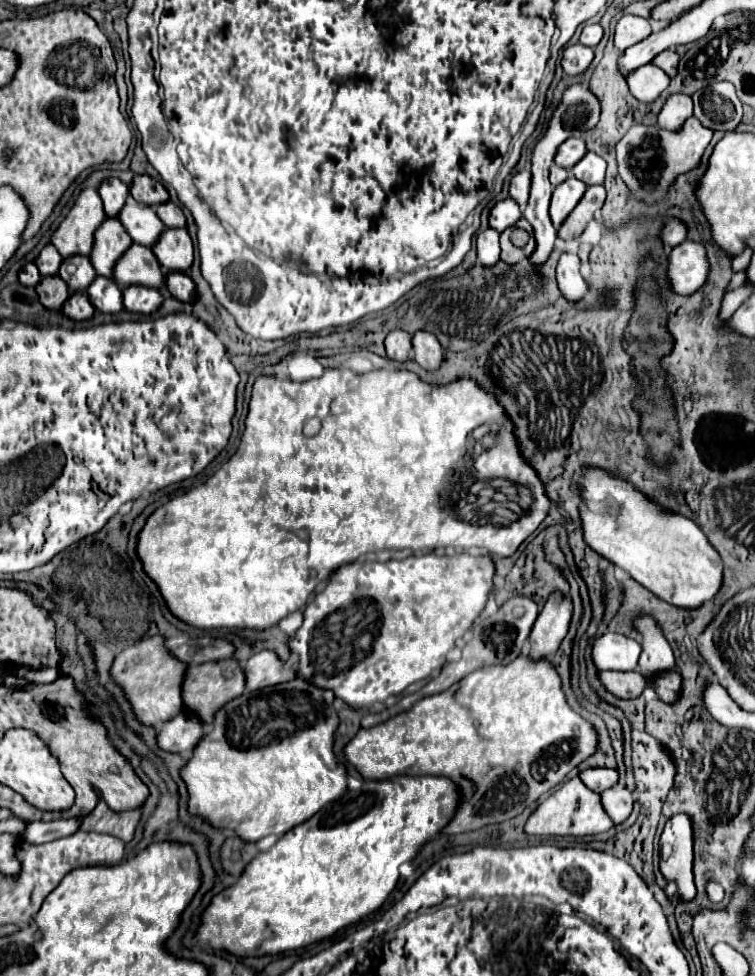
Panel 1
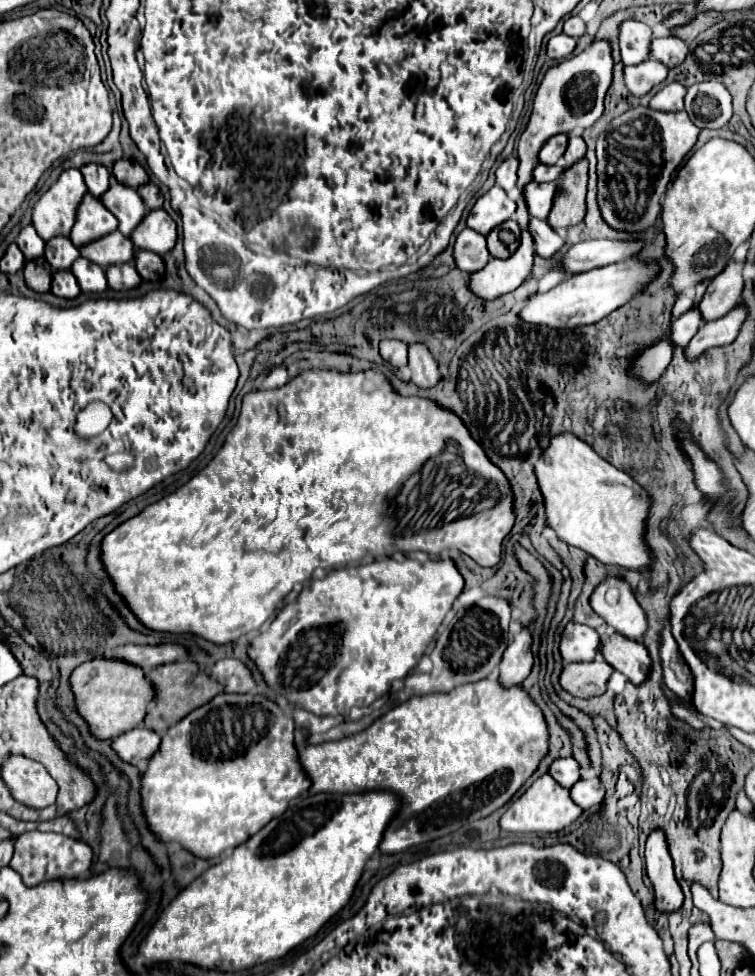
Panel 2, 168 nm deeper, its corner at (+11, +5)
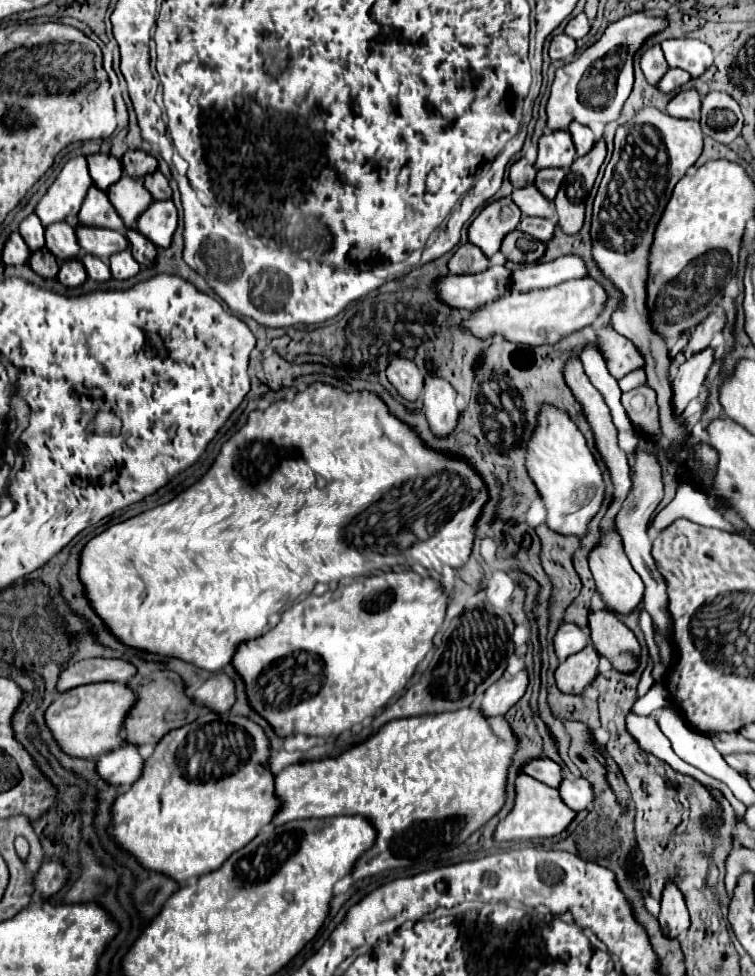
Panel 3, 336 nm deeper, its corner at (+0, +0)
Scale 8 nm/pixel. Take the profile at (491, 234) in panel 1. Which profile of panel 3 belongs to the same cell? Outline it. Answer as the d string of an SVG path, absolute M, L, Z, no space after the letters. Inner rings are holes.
M471 242L459 246L449 260L451 274L477 274L489 268L489 258Z

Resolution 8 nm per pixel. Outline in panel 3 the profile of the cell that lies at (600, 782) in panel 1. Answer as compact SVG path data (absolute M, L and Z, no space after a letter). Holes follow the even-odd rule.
M549 758L533 760L531 764L527 764L523 768L523 772L541 780L541 782L545 782L545 784L549 784L549 786L553 786L553 788L557 788L559 782L563 782L563 768Z

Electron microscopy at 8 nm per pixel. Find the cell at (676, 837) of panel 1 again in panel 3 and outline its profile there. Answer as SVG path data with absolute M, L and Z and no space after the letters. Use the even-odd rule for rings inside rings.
M667 882L663 888L661 898L661 912L659 912L659 924L663 928L663 934L669 938L677 938L683 932L687 932L689 926L689 910L685 904L685 898L679 888L675 888L675 882Z

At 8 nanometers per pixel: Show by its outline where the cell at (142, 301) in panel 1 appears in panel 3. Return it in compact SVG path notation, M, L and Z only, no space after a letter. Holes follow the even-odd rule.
M119 252L119 254L111 256L109 268L111 268L111 274L115 280L129 280L129 278L137 276L141 270L141 266L133 260L133 256L129 252Z

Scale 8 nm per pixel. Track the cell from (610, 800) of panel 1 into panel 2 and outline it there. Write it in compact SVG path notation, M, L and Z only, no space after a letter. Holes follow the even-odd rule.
M578 779L572 787L570 787L570 797L572 801L582 807L598 807L604 801L604 787L600 785L600 779Z

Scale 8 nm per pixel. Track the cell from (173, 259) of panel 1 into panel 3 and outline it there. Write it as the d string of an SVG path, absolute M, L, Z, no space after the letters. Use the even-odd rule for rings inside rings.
M171 200L153 202L153 206L137 220L137 230L157 248L171 246L177 230L177 210Z

